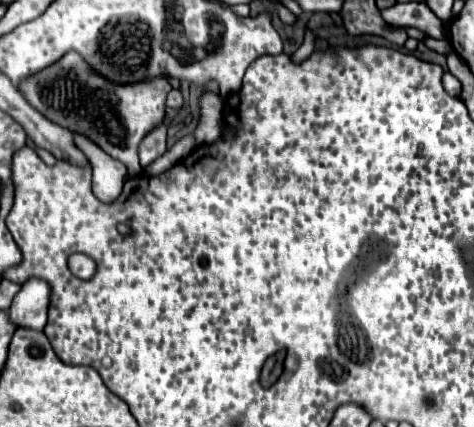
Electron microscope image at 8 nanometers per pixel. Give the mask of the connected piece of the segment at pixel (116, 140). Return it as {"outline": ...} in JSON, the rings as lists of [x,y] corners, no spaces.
{"outline":[[[73,52],[65,54],[61,62],[55,62],[49,70],[43,70],[37,78],[29,78],[29,82],[21,86],[25,100],[33,108],[41,110],[45,118],[67,130],[81,130],[81,134],[89,134],[105,152],[125,162],[129,178],[141,174],[137,148],[153,128],[163,124],[165,100],[171,90],[171,84],[161,78],[157,82],[141,82],[137,86],[109,86],[109,82],[101,82],[97,74],[89,74],[89,66],[85,66],[79,54]]]}

